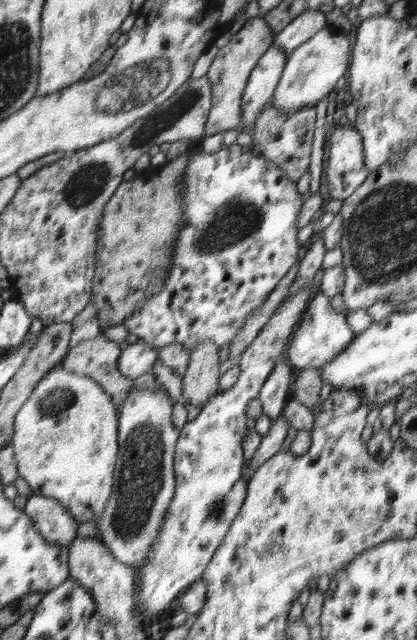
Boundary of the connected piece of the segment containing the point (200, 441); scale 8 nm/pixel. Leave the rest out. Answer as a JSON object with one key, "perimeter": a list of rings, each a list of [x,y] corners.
{"perimeter":[[[311,280],[292,298],[284,301],[252,344],[238,357],[240,376],[234,386],[211,397],[198,416],[179,429],[181,439],[177,443],[173,465],[175,492],[161,523],[159,536],[149,549],[148,562],[137,571],[138,617],[144,623],[149,624],[150,617],[166,609],[188,589],[188,585],[202,580],[216,549],[240,513],[246,490],[232,497],[228,495],[243,475],[242,439],[248,431],[248,407],[261,393],[274,367],[282,361],[288,338],[309,309],[316,293]]]}

